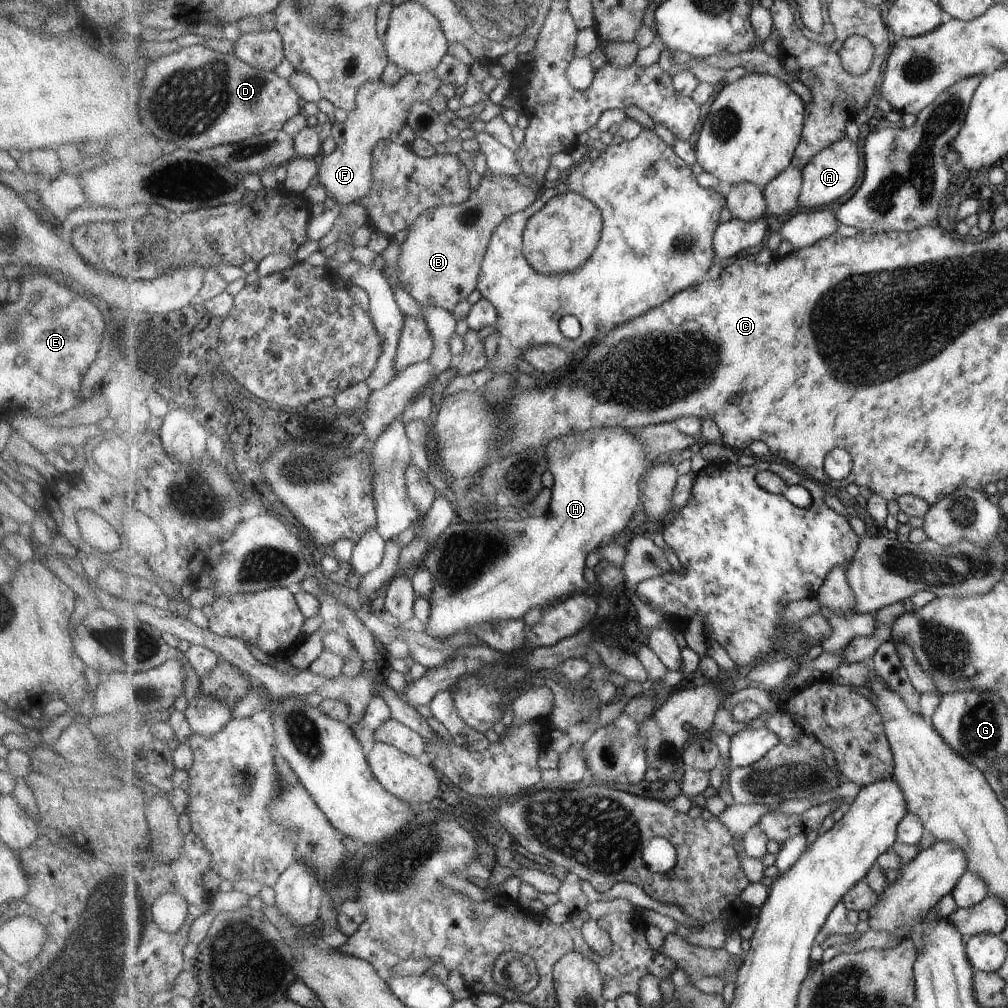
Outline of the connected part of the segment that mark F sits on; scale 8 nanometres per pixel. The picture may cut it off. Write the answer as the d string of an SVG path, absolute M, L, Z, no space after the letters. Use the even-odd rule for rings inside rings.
M400 68L399 73L401 78L393 88L389 88L383 80L367 82L367 86L363 86L358 94L357 108L348 113L345 122L335 122L331 127L336 148L318 159L319 174L316 180L327 195L335 199L336 205L341 206L339 214L343 214L343 210L351 204L362 204L363 197L373 190L372 158L375 146L384 140L396 142L399 132L407 124L411 104L417 100L430 102L443 86L436 70L427 74L411 74L405 68Z

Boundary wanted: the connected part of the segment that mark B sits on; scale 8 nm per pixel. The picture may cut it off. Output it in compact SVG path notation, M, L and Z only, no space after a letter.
M489 171L487 176L481 177L481 184L471 193L471 198L459 206L436 206L427 210L426 213L415 220L410 226L408 235L401 248L399 258L399 280L402 288L411 295L415 301L425 306L455 310L455 306L463 300L467 300L475 290L478 289L479 274L482 273L482 264L487 251L490 249L490 242L495 229L511 214L525 210L528 206L539 200L540 193L528 188L528 185L519 184L517 178L511 178L508 173Z

